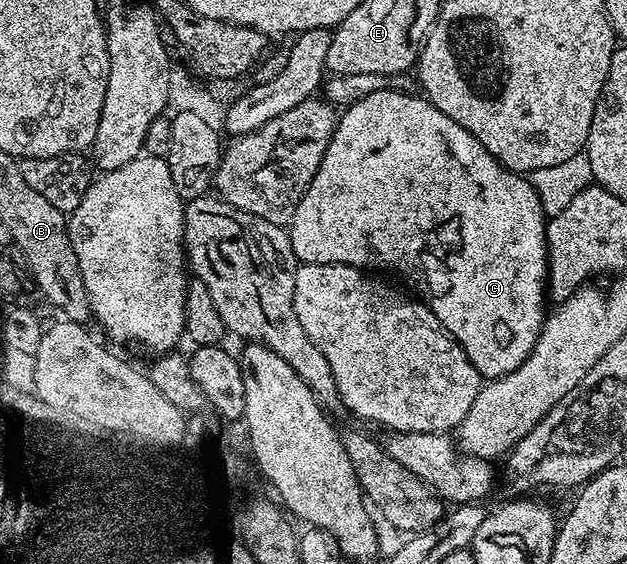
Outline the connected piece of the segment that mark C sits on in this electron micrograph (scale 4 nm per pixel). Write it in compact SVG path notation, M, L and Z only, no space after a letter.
M389 90L369 93L369 97L357 101L338 116L335 132L325 149L325 157L309 189L295 207L289 234L293 253L299 263L344 263L360 269L384 267L387 271L396 271L412 287L410 290L427 304L443 330L461 345L473 369L477 369L484 380L500 379L502 375L513 373L513 369L520 367L525 357L529 357L540 331L543 330L543 295L545 299L547 282L547 219L530 178L518 171L511 171L508 167L502 167L489 153L489 149L485 149L485 145L481 145L481 141L473 137L473 133L461 129L461 125L457 125L453 117L445 117L441 109L418 94Z

